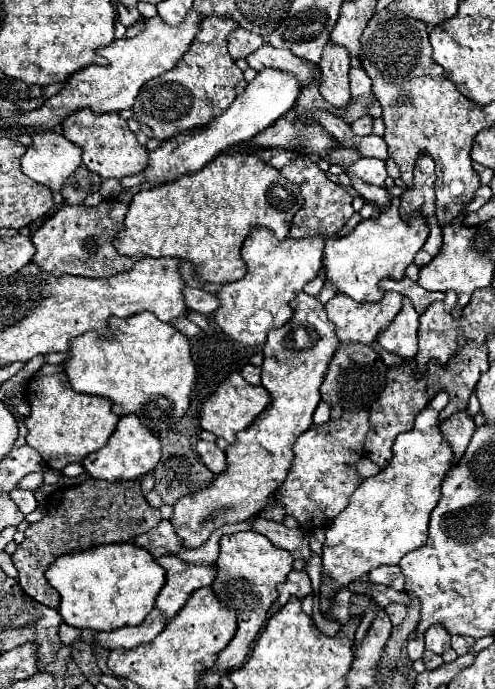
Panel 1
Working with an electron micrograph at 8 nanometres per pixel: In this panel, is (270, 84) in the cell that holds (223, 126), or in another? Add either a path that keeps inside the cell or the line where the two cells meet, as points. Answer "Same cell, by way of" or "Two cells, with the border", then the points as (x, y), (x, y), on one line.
Same cell, by way of (249, 109)

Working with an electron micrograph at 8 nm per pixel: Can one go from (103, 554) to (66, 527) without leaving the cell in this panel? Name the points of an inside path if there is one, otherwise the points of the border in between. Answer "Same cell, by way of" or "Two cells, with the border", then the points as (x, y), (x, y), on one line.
Two cells, with the border (57, 609), (60, 606), (60, 594), (48, 583), (45, 572), (58, 557), (66, 555), (66, 553), (97, 547), (98, 545), (133, 542)

